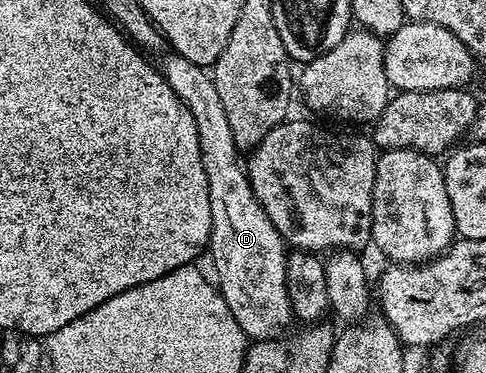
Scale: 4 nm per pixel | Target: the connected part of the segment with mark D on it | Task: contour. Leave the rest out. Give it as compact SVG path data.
M175 52L165 53L161 60L159 71L173 92L188 106L197 124L201 162L208 178L209 205L212 209L208 250L218 276L217 280L215 274L219 292L249 339L275 337L281 333L282 326L294 318L287 292L287 245L251 190L245 167L241 159L238 160L240 149L235 146L228 116L209 71Z

